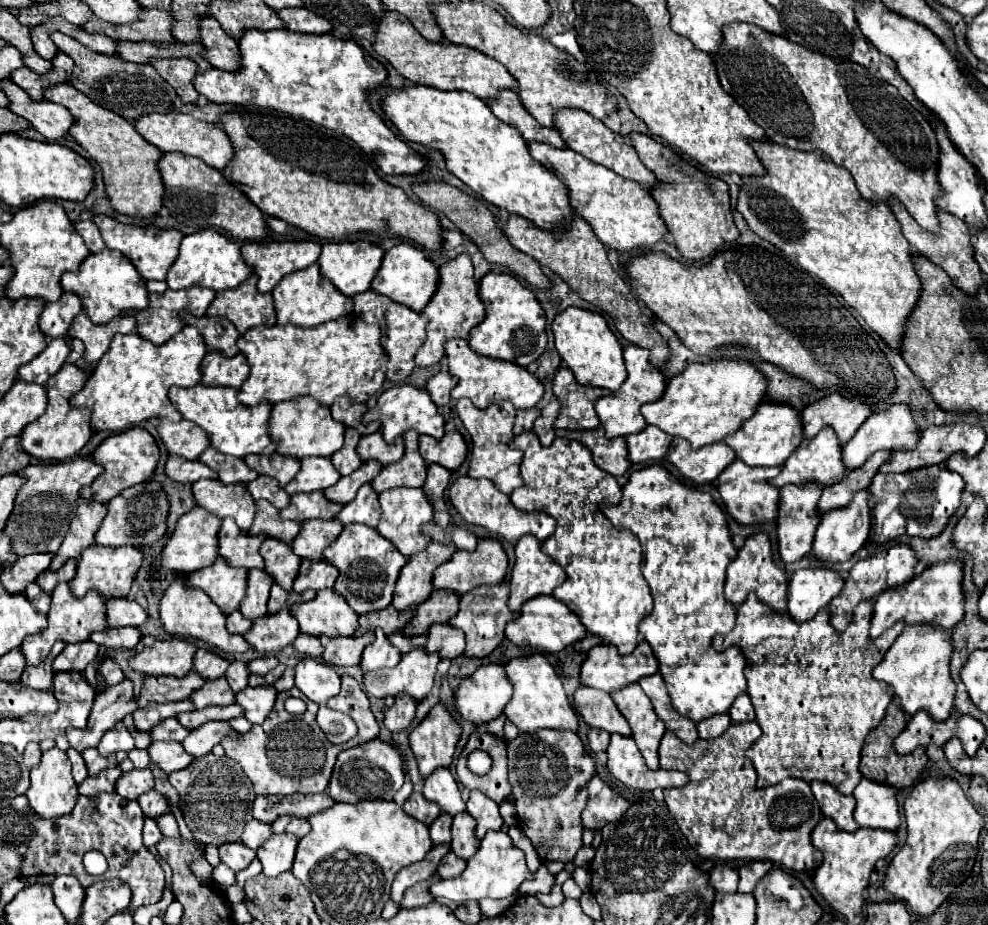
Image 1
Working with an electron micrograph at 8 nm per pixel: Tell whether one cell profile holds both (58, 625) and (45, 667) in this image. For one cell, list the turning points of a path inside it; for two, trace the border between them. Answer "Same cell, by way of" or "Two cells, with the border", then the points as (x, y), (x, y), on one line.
Two cells, with the border (28, 664), (40, 665), (40, 662), (49, 655), (57, 641), (64, 641), (66, 644)

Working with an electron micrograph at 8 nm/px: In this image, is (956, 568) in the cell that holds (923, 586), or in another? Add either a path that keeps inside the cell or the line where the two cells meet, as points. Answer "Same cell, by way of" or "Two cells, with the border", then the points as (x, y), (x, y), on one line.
Same cell, by way of (936, 587)

